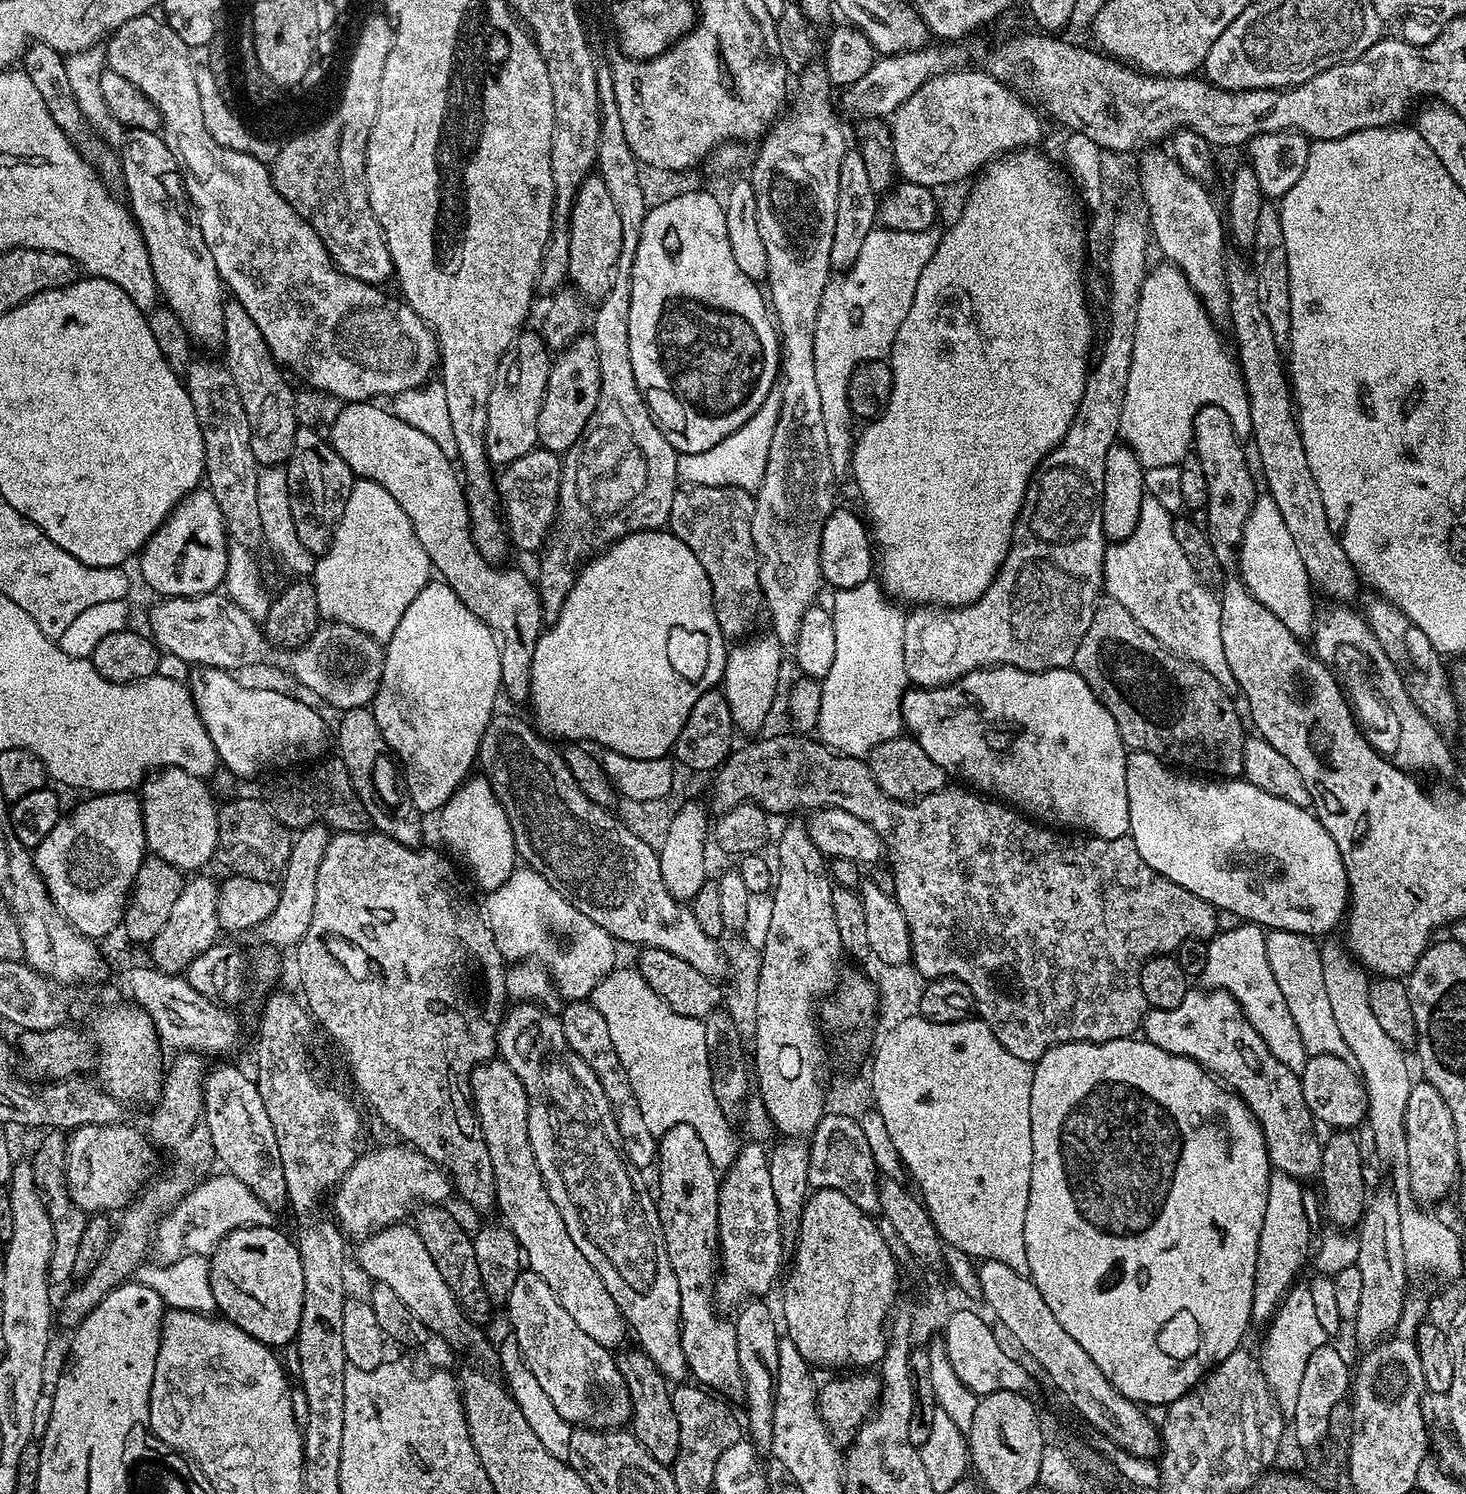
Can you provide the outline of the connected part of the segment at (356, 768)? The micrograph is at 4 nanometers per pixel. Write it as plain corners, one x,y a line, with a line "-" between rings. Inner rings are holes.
367,707
350,708
343,713
344,716
334,728
334,744
340,747
340,760
344,763
343,771
352,780
353,788
365,807
366,814
371,820
371,827
377,832
392,836
408,848
416,848
420,840
420,820
416,808
411,803
400,804
400,796
395,792
396,784
392,775
397,775
398,768
391,760
384,756
376,756
376,748
385,747
383,734
380,733
375,716

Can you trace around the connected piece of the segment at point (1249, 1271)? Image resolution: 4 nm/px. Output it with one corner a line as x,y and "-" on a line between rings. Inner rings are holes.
1129,1038
1127,1040
1111,1040
1101,1044
1059,1044
1047,1052
1041,1060
1035,1061
1032,1070
1032,1085
1030,1086
1030,1138
1032,1139
1032,1173
1030,1174
1030,1202
1026,1206
1026,1226
1024,1237
1026,1238
1026,1262
1028,1263
1027,1275
1032,1283
1038,1286
1038,1294
1046,1298
1046,1306
1054,1313
1054,1318
1063,1326
1070,1338
1094,1358
1094,1366
1106,1374
1106,1378
1116,1387
1122,1395
1134,1403
1147,1406
1149,1404
1170,1405
1176,1399
1182,1398
1200,1383
1211,1370
1224,1359
1234,1354
1244,1344
1244,1335
1248,1332
1248,1324
1253,1323
1252,1303
1254,1302
1254,1286
1256,1285
1256,1259
1258,1258
1258,1246
1262,1234
1262,1222
1266,1218
1266,1194
1268,1193
1268,1178
1270,1165
1268,1163
1268,1151
1266,1150
1266,1138
1262,1134
1260,1124
1254,1118
1254,1114
1248,1105
1236,1095
1235,1092
1224,1087
1212,1073
1194,1062
1188,1056
1170,1054
1158,1046
1154,1046
1143,1038

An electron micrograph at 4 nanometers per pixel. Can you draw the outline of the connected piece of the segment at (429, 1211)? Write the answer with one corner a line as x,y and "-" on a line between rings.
430,1203
423,1205
420,1213
415,1213
414,1227
416,1233
422,1238
430,1258
434,1258
434,1266
438,1266
438,1274
450,1286
450,1294
459,1302
461,1308
468,1313
469,1320
474,1324
483,1325
488,1311
494,1308
493,1301
488,1299
486,1286
482,1286
482,1273
478,1271
478,1258
474,1258
474,1246
472,1236
467,1232
450,1213
447,1207
437,1206

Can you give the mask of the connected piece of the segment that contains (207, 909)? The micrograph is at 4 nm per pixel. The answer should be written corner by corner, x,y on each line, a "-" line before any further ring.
204,874
193,875
185,883
184,889
180,891
174,904
170,906
170,914
164,919
164,925
150,941
151,963
162,972
183,973
199,952
204,952
211,944
217,943
216,932
221,931
216,913
218,884
215,879
212,881
210,877
200,875

